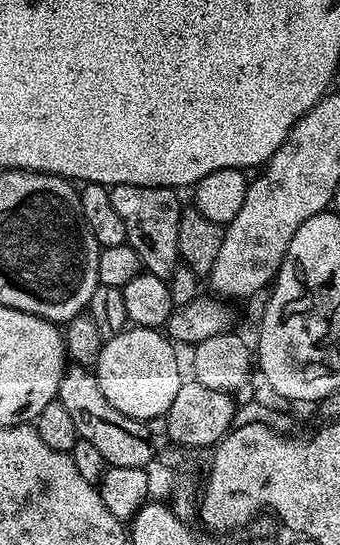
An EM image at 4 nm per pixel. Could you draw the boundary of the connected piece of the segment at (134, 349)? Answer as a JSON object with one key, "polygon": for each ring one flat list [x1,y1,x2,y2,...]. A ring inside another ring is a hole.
{"polygon":[[132,325,119,331,113,339,105,339,94,368,102,397,106,397,118,413,126,413,131,419,153,421,159,415,160,418,167,416,182,382,175,350,177,348,159,330,150,327]]}

